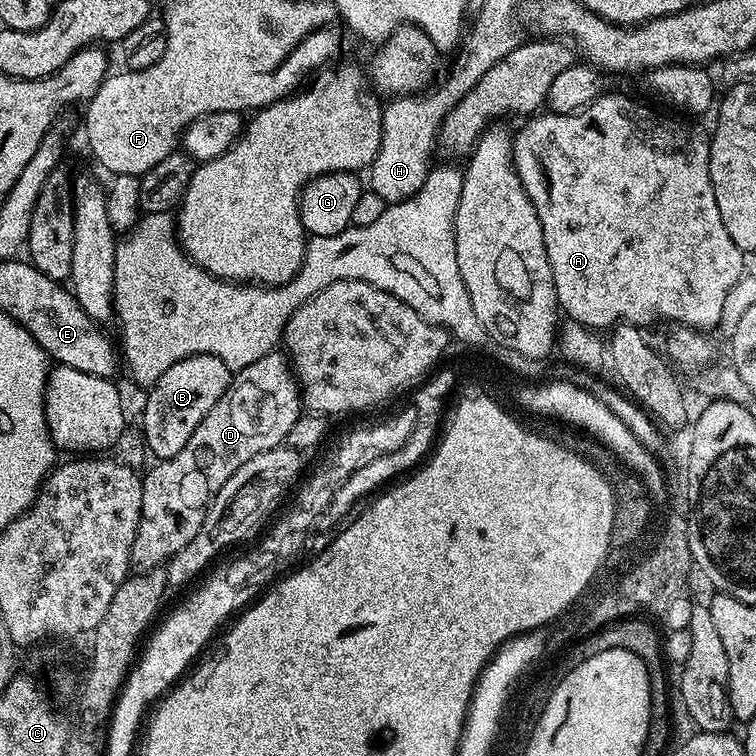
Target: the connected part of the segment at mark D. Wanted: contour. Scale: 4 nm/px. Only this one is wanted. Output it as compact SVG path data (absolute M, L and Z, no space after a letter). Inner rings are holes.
M274 350L235 373L214 410L190 434L186 446L174 458L153 463L153 468L143 473L142 510L132 547L132 564L140 570L167 565L202 530L208 507L218 490L226 486L230 474L250 462L250 458L281 447L288 439L290 426L298 422L301 414L300 386L283 351Z

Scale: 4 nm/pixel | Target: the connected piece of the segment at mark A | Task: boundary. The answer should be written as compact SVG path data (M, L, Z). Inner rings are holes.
M608 95L597 96L579 112L545 111L544 116L533 115L521 123L525 124L521 126L520 133L515 133L512 142L512 164L542 226L542 238L546 246L546 258L550 262L559 311L567 319L585 324L593 330L608 330L621 322L645 326L644 324L656 324L659 320L673 320L673 325L697 330L715 329L722 318L726 293L732 289L734 282L738 282L740 276L745 275L746 256L734 244L730 234L726 234L726 226L722 226L722 214L718 214L718 202L714 202L714 186L710 182L709 133L687 124L684 121L687 119L677 118L675 115L663 116L628 96Z

